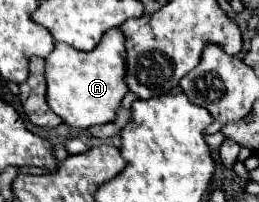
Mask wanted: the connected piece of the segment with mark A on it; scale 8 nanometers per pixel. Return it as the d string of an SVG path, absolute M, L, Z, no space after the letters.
M121 27L109 29L101 43L85 53L71 49L69 45L55 43L55 49L49 53L45 77L47 77L47 101L51 109L73 127L93 127L103 123L113 123L117 117L117 109L121 107L123 97L129 87L125 83L125 33Z

